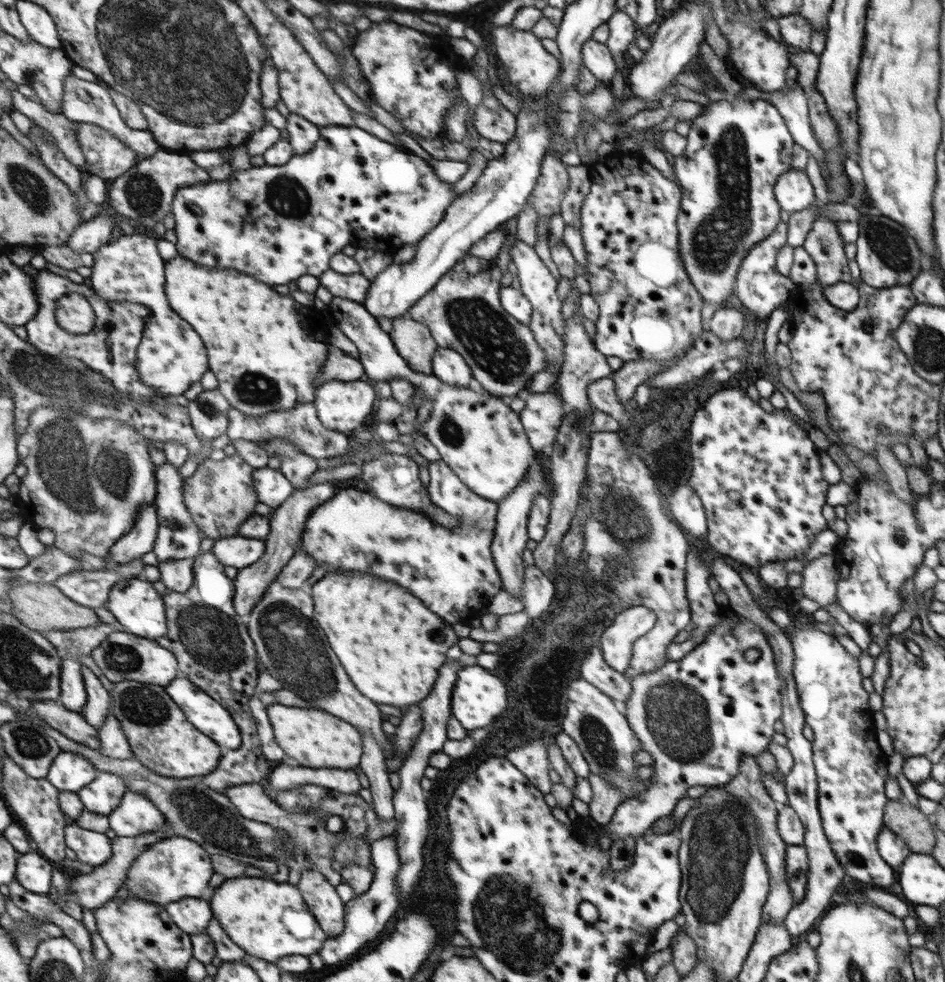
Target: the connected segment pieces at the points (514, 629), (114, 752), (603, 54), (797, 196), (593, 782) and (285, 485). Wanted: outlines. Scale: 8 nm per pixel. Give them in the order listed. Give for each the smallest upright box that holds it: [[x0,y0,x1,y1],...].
[[468,610,528,642],[99,713,133,760],[582,38,617,82],[774,168,815,214],[586,773,622,827],[253,467,295,509]]

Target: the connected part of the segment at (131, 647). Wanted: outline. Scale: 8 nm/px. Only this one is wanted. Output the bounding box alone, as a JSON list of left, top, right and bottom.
[91,631,181,686]

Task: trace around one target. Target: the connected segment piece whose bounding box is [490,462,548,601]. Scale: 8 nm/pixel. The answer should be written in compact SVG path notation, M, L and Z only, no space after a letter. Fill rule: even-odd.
M534 462L528 467L524 479L515 487L509 495L498 500L497 508L497 526L494 528L494 539L490 545L494 557L494 565L498 569L498 575L502 577L503 590L517 598L519 601L523 596L523 578L525 568L521 565L521 552L525 550L525 543L529 539L528 525L530 507L534 504L534 497L537 494L537 488L545 485L548 478L545 478L543 466L539 462Z

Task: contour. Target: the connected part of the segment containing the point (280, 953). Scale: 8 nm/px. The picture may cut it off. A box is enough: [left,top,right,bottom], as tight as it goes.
[211,877,329,962]

